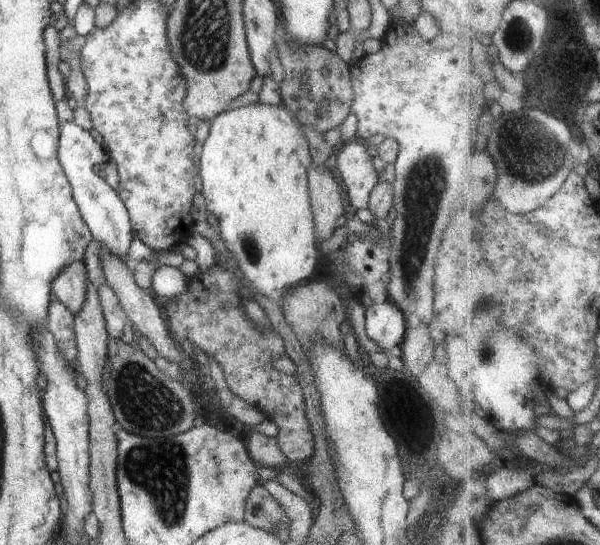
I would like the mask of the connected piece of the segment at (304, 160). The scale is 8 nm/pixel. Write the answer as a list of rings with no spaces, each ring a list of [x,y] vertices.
[[[261,101],[255,104],[240,106],[240,108],[229,109],[212,118],[209,136],[203,143],[203,150],[201,150],[201,157],[198,160],[199,175],[201,176],[201,190],[203,198],[207,204],[207,209],[212,212],[219,220],[220,236],[229,250],[231,258],[231,266],[236,270],[241,281],[247,278],[246,283],[243,284],[245,293],[253,298],[255,293],[263,294],[267,298],[271,298],[276,304],[280,306],[282,294],[289,287],[296,284],[308,281],[313,272],[315,272],[315,264],[317,264],[317,254],[319,253],[318,239],[316,236],[314,216],[310,205],[310,194],[308,189],[308,170],[312,166],[312,156],[310,155],[310,148],[308,140],[304,135],[302,128],[300,128],[291,118],[287,109],[283,104],[281,105],[268,105]]]

